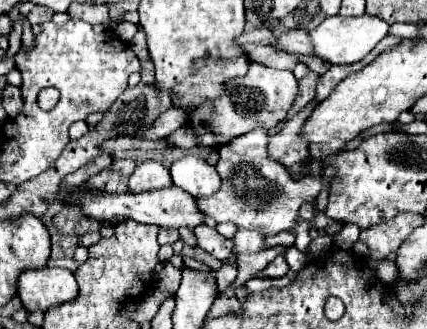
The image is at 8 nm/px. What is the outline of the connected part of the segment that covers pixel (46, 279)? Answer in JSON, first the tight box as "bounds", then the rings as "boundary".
{"bounds":[17,268,77,312],"boundary":[[[65,268],[25,270],[19,276],[17,294],[27,312],[47,312],[77,298],[77,282],[73,272]]]}

